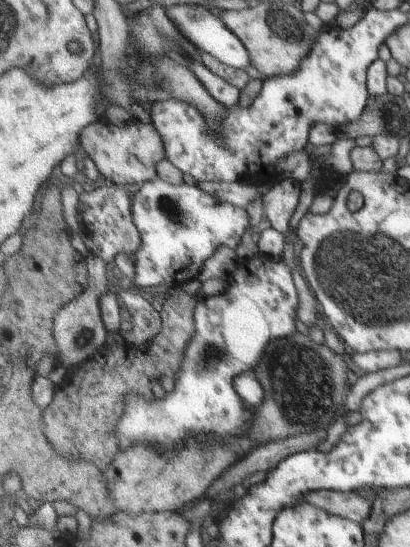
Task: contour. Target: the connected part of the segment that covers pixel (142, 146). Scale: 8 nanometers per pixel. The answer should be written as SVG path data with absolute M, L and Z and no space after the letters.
M99 120L85 128L83 144L87 152L95 158L102 174L120 185L144 185L146 182L156 181L160 178L159 163L168 158L163 137L154 122L131 122L127 126L117 126Z

